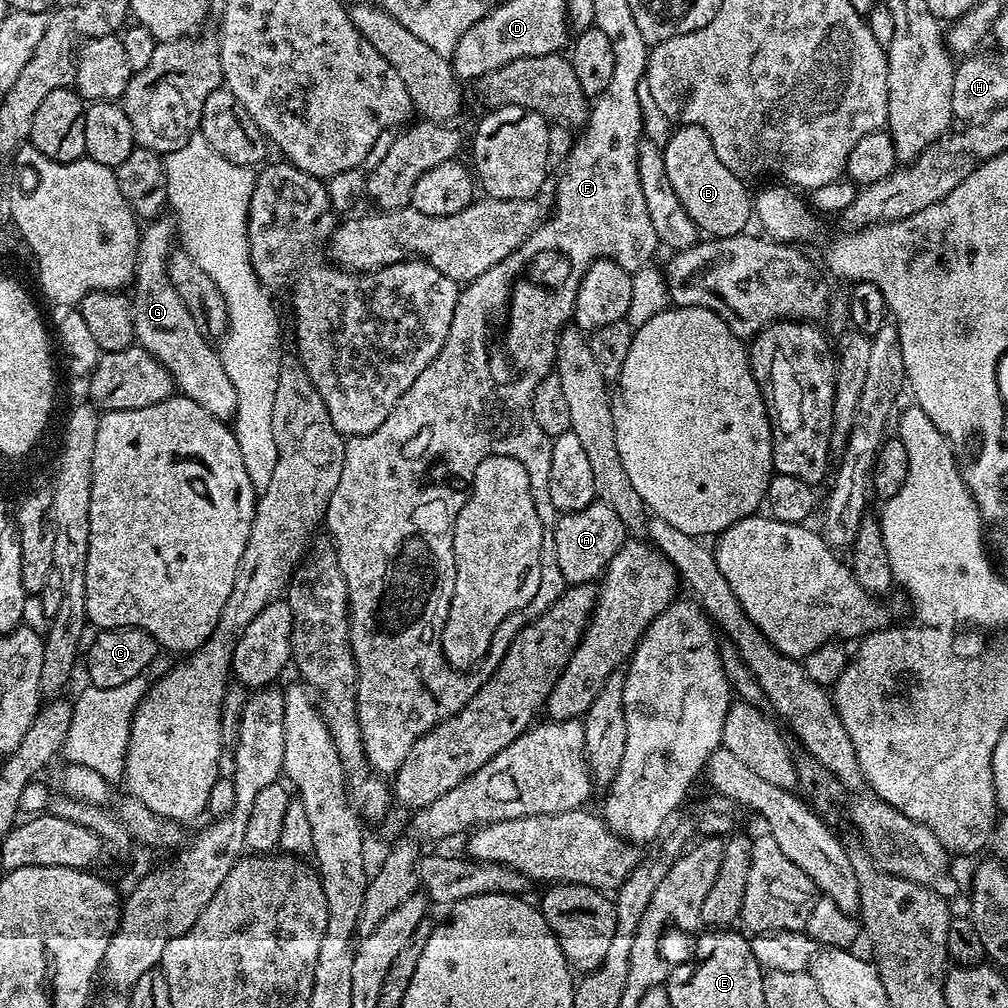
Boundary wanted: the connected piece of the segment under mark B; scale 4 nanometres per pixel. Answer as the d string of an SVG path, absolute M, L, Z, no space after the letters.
M693 124L677 127L673 131L664 154L664 173L678 194L682 206L694 218L701 233L712 238L739 236L754 220L754 200L744 189L745 181L735 176L714 154L714 146L706 134Z

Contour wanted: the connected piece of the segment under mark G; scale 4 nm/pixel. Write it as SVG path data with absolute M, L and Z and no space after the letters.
M164 219L145 223L136 247L136 293L130 296L136 338L139 347L145 348L171 374L179 395L198 402L206 414L214 414L214 418L228 422L238 410L238 394L222 366L219 351L208 345L211 344L209 337L194 322L186 302L178 298L178 290L170 286L168 256L177 243L178 228L171 219Z

